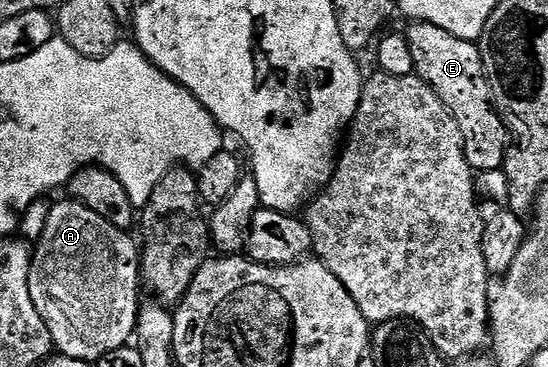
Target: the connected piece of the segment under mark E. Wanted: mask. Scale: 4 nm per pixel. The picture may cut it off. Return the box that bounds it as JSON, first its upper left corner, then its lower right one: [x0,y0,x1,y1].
[405,22,509,173]

